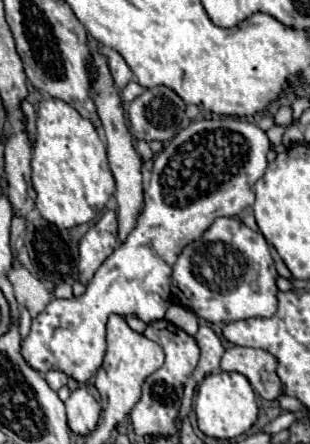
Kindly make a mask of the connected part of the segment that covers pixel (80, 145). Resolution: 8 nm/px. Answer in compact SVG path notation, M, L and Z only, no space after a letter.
M45 99L39 103L37 111L37 145L33 149L33 159L31 159L31 181L37 191L37 209L39 213L59 229L71 229L75 225L83 225L93 221L107 205L109 197L115 193L115 177L109 169L107 163L107 153L105 153L105 143L101 135L97 133L95 125L81 117L77 109L67 105L65 101L59 99Z

